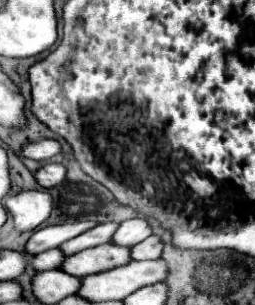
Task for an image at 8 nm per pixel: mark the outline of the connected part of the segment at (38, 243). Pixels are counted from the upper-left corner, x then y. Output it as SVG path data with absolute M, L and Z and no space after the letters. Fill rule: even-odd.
M70 221L70 223L62 223L62 225L48 225L48 227L32 233L24 251L28 251L30 255L38 255L42 251L60 247L64 241L88 231L94 225L96 223L92 223L92 221Z

